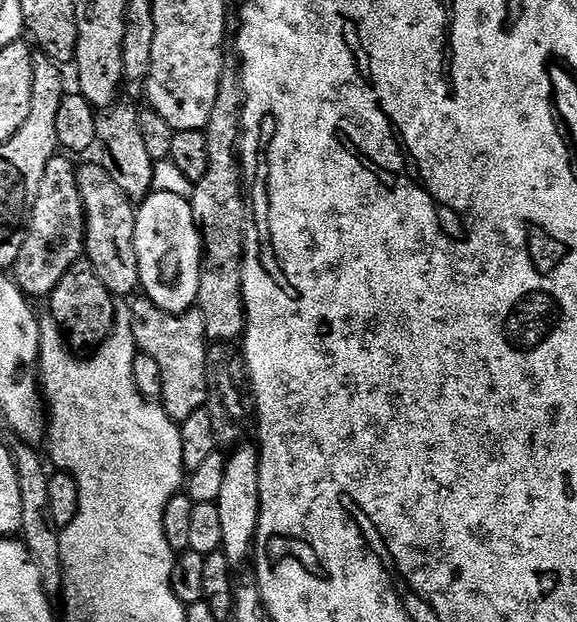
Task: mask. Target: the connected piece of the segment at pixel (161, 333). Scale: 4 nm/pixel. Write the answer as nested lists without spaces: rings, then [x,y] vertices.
[[[144,298],[137,299],[132,301],[129,309],[131,330],[137,343],[138,353],[151,358],[155,366],[159,366],[159,374],[163,374],[163,390],[159,403],[172,420],[180,422],[191,418],[191,414],[206,407],[209,402],[209,387],[207,386],[209,350],[201,313],[197,310],[190,310],[176,316],[159,310],[155,302]]]

